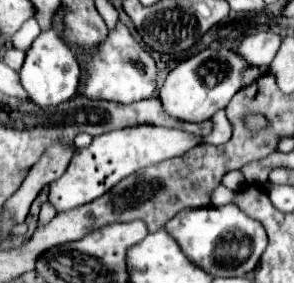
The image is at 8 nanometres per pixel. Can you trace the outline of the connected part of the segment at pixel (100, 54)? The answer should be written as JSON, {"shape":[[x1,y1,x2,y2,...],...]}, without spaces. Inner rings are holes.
{"shape":[[118,21,114,31,98,45,94,55,80,55,80,65,86,69,82,95,90,99,106,99,116,103,132,103,150,99,156,89,156,61,154,57,132,37,128,27]]}

